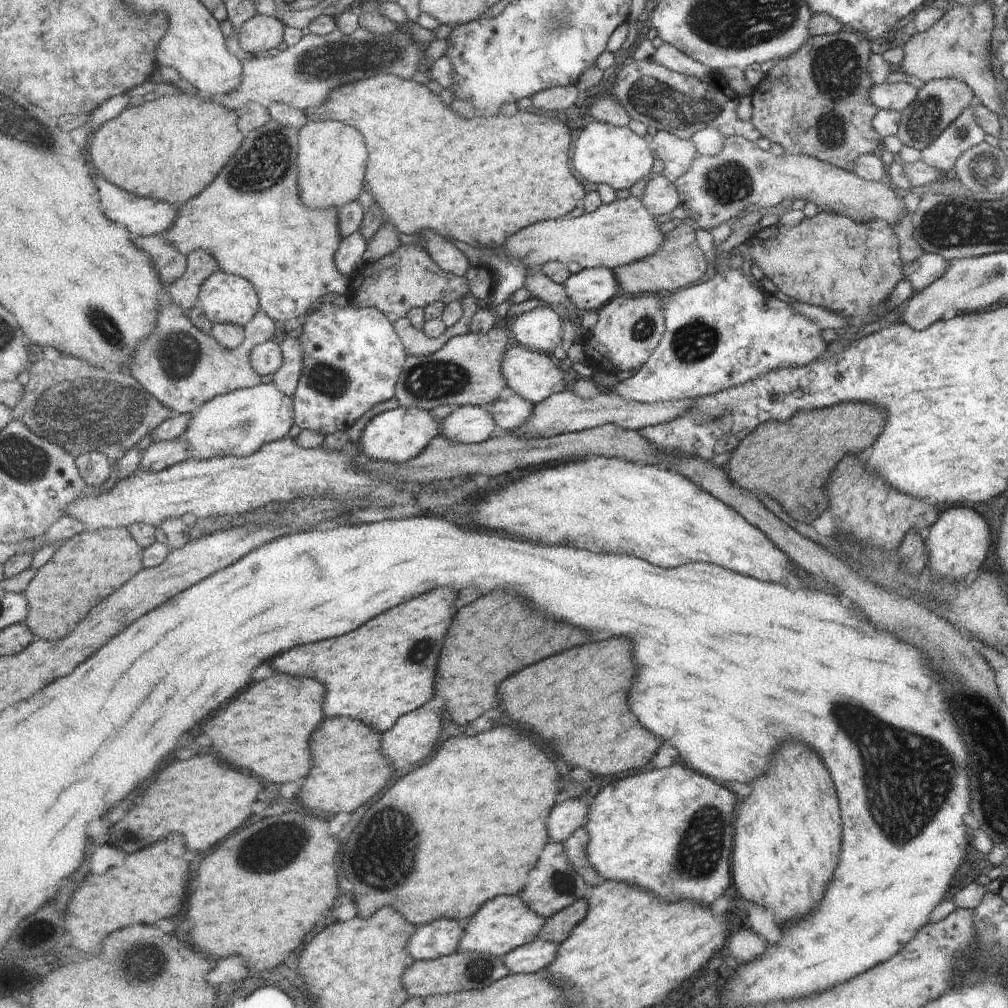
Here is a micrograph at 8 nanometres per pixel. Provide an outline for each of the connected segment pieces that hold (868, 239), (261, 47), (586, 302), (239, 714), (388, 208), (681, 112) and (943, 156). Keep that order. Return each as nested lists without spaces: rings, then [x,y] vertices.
[[[820,211],[810,218],[804,217],[793,228],[771,225],[761,229],[749,235],[745,244],[737,246],[733,252],[738,253],[742,260],[750,260],[751,266],[757,266],[763,276],[771,280],[776,290],[780,290],[785,296],[798,303],[827,308],[845,318],[851,328],[873,322],[886,314],[883,312],[883,304],[902,276],[898,240],[890,225],[882,220],[853,222],[846,216],[833,214],[833,211]]]
[[[257,15],[236,33],[241,52],[249,52],[253,57],[267,54],[268,50],[285,42],[285,28],[286,25],[277,16]]]
[[[588,268],[571,275],[565,281],[565,292],[579,313],[596,311],[613,300],[619,292],[619,282],[612,268]]]
[[[275,674],[263,682],[255,682],[253,688],[249,686],[225,710],[217,712],[203,730],[213,740],[219,756],[231,766],[247,768],[275,784],[293,782],[305,778],[315,766],[309,738],[327,718],[323,710],[325,697],[325,688],[319,680]]]
[[[377,74],[377,76],[355,80],[355,82],[339,86],[339,88],[333,88],[321,106],[306,109],[303,114],[304,117],[307,114],[307,118],[309,118],[307,122],[311,122],[311,120],[339,121],[341,124],[356,128],[367,138],[367,144],[369,144],[367,180],[375,192],[372,196],[389,216],[389,222],[393,223],[403,234],[418,236],[425,230],[433,230],[433,232],[441,234],[443,238],[455,243],[459,241],[478,249],[499,249],[501,246],[505,246],[509,236],[513,236],[516,232],[543,221],[557,220],[560,217],[568,216],[575,208],[581,206],[581,200],[585,198],[585,188],[577,182],[577,178],[571,172],[569,148],[571,148],[571,142],[575,136],[571,136],[571,130],[561,120],[551,116],[543,116],[543,113],[535,114],[535,112],[525,111],[519,112],[513,118],[501,114],[495,118],[481,118],[479,116],[473,120],[465,120],[457,112],[447,108],[443,104],[443,100],[431,93],[431,90],[424,84],[393,74]]]
[[[648,58],[622,66],[617,82],[608,82],[607,85],[615,85],[616,100],[625,106],[632,119],[654,126],[657,131],[669,131],[682,139],[689,139],[695,132],[707,127],[724,137],[743,136],[749,142],[761,138],[750,120],[738,117],[736,107],[739,97],[720,73],[710,72],[699,78],[685,76]]]
[[[971,105],[961,110],[951,124],[947,125],[923,150],[919,152],[919,161],[945,176],[952,173],[953,163],[959,154],[983,141],[984,132],[975,124]]]

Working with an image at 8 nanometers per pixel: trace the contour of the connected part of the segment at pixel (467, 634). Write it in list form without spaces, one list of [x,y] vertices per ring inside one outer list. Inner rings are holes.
[[[501,592],[489,594],[457,612],[443,644],[437,668],[436,695],[445,698],[450,719],[467,726],[471,720],[499,706],[497,686],[505,678],[543,658],[583,644],[589,644],[587,632],[569,624],[547,620],[529,608],[529,604],[513,596],[505,596]]]

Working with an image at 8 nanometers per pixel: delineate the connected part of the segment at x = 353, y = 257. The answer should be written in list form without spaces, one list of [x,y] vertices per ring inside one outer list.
[[[360,230],[344,238],[335,256],[337,268],[343,273],[343,276],[353,278],[368,267],[365,261],[365,252],[368,246],[369,241]]]

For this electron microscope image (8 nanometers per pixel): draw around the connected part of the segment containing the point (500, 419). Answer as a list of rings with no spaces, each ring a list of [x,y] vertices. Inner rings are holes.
[[[508,386],[496,402],[484,405],[486,412],[493,416],[500,432],[512,431],[523,426],[535,412],[536,404],[525,400]]]

